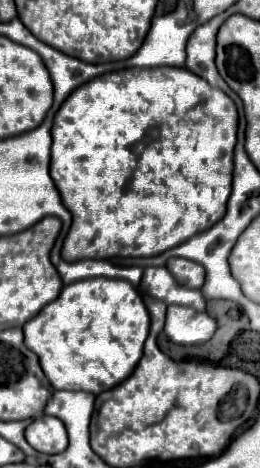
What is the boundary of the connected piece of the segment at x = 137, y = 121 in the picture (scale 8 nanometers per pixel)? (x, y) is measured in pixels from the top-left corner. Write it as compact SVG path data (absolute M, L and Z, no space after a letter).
M126 68L118 72L108 72L84 84L84 88L76 88L62 104L54 118L52 128L52 162L50 176L62 196L64 206L72 214L72 228L64 240L62 256L64 260L84 260L84 258L150 258L158 256L184 240L190 240L194 234L204 232L216 224L226 212L226 200L232 192L232 156L236 146L238 132L238 110L230 96L212 88L200 76L188 72L186 68Z

